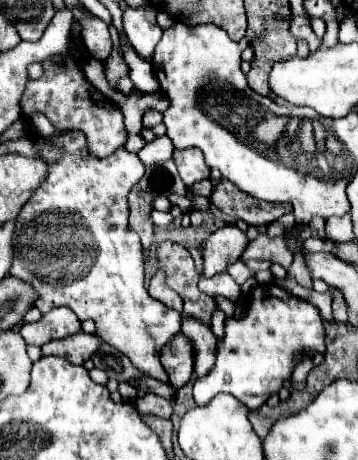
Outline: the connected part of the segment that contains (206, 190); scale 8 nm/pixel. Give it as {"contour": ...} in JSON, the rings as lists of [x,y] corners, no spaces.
{"contour":[[[204,179],[187,188],[187,190],[200,196],[210,197],[213,191],[213,184],[210,179]]]}

